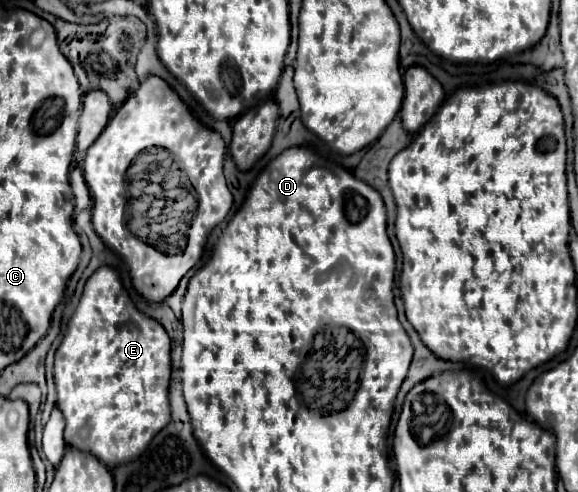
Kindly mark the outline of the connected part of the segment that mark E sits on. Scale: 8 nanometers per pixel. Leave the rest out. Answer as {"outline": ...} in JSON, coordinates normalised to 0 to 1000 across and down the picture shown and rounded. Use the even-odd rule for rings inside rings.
{"outline":[[[171,543],[147,575],[147,587],[144,587],[144,600],[140,600],[140,612],[126,636],[126,644],[119,648],[116,657],[116,673],[112,673],[112,685],[95,717],[95,787],[99,787],[99,827],[106,831],[116,864],[112,864],[112,896],[116,904],[123,909],[133,909],[140,917],[154,917],[161,921],[168,933],[175,933],[175,941],[182,941],[185,949],[199,949],[199,945],[209,945],[209,941],[223,941],[227,933],[240,929],[254,900],[261,900],[261,892],[292,860],[296,852],[296,831],[292,831],[292,770],[296,770],[296,689],[285,673],[285,665],[254,644],[247,632],[240,632],[230,616],[230,608],[223,604],[223,596],[213,587],[209,579],[209,567],[202,559],[199,547],[192,543]]]}

